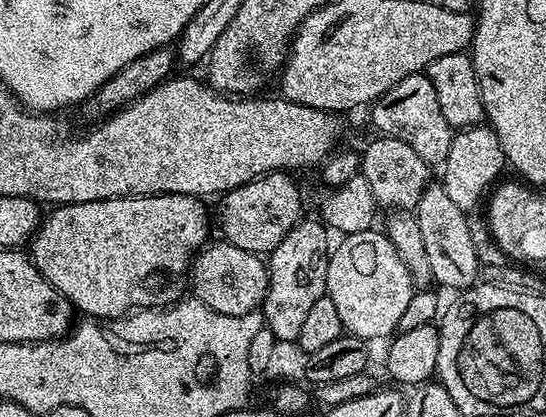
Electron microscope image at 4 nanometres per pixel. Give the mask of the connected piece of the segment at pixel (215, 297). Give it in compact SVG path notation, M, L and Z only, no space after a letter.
M226 241L212 242L196 254L189 272L189 287L194 298L209 309L226 315L244 315L259 311L270 285L268 264L253 251L237 249Z

